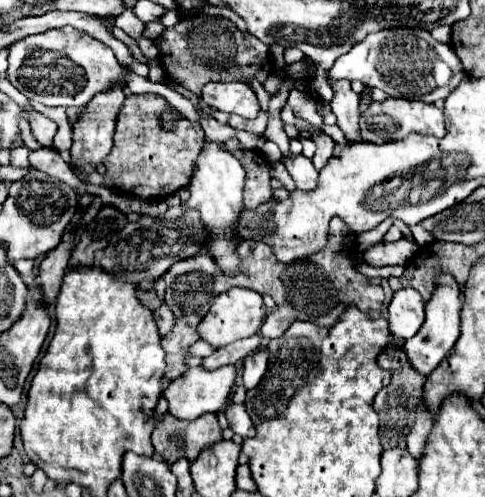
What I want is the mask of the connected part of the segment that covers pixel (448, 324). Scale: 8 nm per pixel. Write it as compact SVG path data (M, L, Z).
M438 278L438 290L434 290L434 298L426 304L426 320L418 334L406 340L404 350L410 358L410 364L424 376L434 372L438 364L450 354L458 336L460 336L460 310L462 310L462 290L454 286L454 278Z

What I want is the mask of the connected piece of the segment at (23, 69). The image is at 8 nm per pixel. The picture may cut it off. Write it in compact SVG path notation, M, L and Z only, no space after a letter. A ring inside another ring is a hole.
M64 26L58 30L46 30L42 34L34 34L34 36L28 36L24 40L16 42L8 54L6 78L14 88L18 88L26 96L30 96L30 94L74 96L76 106L80 106L80 108L86 106L86 102L90 102L96 94L108 92L116 84L120 84L124 88L126 96L128 94L146 94L146 92L156 92L156 94L164 96L166 92L170 92L168 86L154 84L148 78L136 78L136 76L132 76L132 72L126 72L116 62L114 52L106 44L98 42L90 34L80 32L72 26ZM44 54L48 54L48 58L50 58L50 54L54 54L54 58L48 62L40 62L40 58Z

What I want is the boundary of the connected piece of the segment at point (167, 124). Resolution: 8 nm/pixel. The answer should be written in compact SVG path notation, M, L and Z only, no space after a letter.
M168 106L162 114L160 114L160 122L162 122L162 130L166 130L166 132L170 132L172 128L174 128L174 120L180 116L180 112L176 110L176 108L172 108L172 106Z

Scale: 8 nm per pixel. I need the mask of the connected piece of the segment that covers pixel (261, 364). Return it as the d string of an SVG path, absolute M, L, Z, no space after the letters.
M260 348L252 354L248 354L242 360L242 382L244 382L244 386L248 390L254 388L262 380L266 368L268 368L268 350L266 348Z

